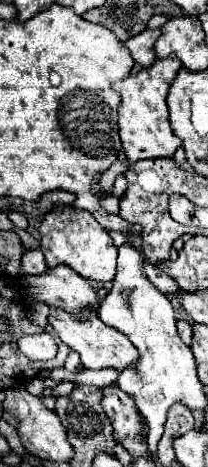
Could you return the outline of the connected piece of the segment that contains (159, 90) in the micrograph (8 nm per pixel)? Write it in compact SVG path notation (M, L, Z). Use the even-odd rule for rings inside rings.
M170 56L164 60L156 60L152 66L140 70L136 76L124 78L112 86L122 96L122 104L118 110L118 116L120 116L118 130L120 130L122 150L130 162L138 162L144 158L160 158L160 156L172 158L174 152L182 146L180 138L176 138L170 128L168 106L166 106L168 88L180 68L182 68L182 62Z

